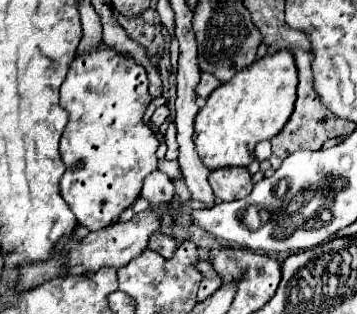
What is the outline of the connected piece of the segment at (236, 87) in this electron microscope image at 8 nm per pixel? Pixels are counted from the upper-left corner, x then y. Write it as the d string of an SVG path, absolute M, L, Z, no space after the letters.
M288 50L256 60L232 80L218 86L196 116L194 146L208 170L224 166L248 166L260 140L274 138L294 112L296 102L296 64Z

